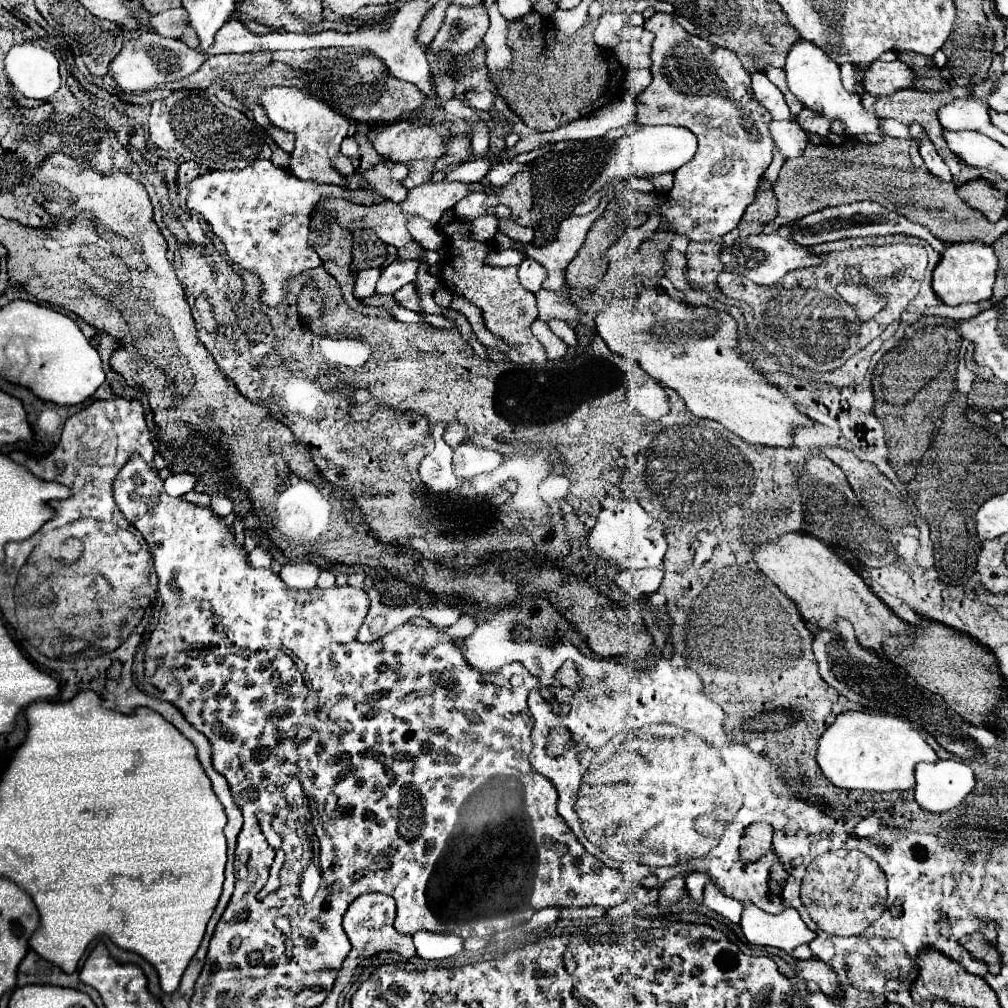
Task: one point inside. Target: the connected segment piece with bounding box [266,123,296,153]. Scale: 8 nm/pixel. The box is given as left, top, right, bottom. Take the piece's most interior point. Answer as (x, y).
(286, 140)

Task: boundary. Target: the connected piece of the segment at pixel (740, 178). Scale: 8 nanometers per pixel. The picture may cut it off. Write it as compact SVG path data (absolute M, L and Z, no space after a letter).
M654 13L650 21L644 23L644 29L654 33L654 43L650 51L652 59L652 85L644 89L644 93L636 99L638 115L636 123L640 125L680 125L688 127L698 137L698 153L696 157L680 167L674 173L674 189L664 205L664 217L670 219L674 231L678 235L686 235L692 241L716 241L718 237L732 231L744 209L754 201L756 189L768 165L772 163L772 137L768 131L770 115L768 111L754 99L750 87L750 75L744 71L736 53L716 47L708 41L698 39L684 31L674 17L668 13Z

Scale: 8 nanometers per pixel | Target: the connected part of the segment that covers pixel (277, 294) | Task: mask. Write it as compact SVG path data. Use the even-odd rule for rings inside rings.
M254 161L246 169L216 169L198 175L188 183L186 207L190 213L198 213L206 219L214 235L224 243L224 251L232 263L260 277L264 287L260 301L274 307L286 299L290 279L322 265L320 257L308 247L308 227L312 207L324 195L342 197L364 205L384 201L384 197L374 193L302 181L290 171L274 167L272 161Z

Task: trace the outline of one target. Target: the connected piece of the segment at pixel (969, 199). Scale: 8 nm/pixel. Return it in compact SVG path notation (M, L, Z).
M984 179L960 185L958 197L964 203L968 203L972 209L980 211L988 221L998 221L1006 209L1006 197Z

